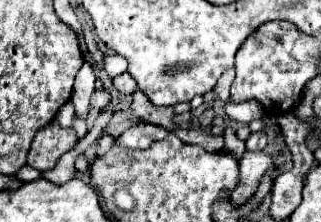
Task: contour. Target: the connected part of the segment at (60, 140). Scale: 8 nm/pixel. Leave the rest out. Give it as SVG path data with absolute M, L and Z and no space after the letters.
M56 123L40 129L32 141L28 153L28 165L38 171L48 171L56 165L56 161L76 145L78 137L74 131L62 129Z

